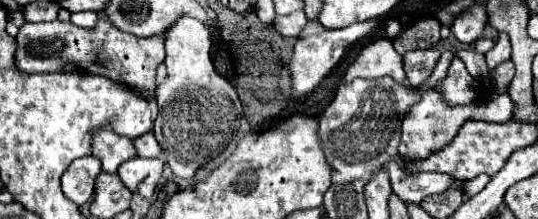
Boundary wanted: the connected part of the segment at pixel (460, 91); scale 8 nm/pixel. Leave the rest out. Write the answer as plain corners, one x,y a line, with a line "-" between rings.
453,58
449,70
447,70
447,76
437,82
435,90
443,96
443,100
449,104
449,106
455,106
455,104
471,104
477,100
477,80
467,72
465,64
459,60
459,58

